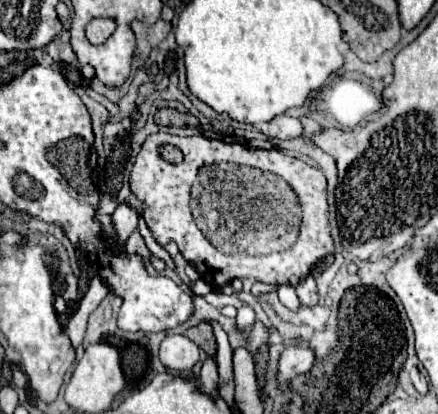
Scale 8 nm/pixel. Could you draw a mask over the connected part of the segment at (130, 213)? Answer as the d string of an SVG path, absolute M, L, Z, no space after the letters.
M122 201L122 203L116 207L116 211L114 211L112 219L114 219L114 225L116 225L118 235L120 235L122 239L126 239L126 237L136 229L136 225L138 225L138 219L140 219L140 217L138 217L136 209L134 209L130 203Z

